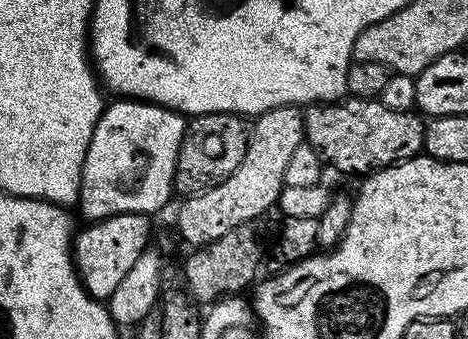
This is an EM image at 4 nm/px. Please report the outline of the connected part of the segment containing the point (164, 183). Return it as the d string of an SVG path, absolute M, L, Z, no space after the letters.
M113 100L105 107L105 111L101 114L99 124L95 128L95 132L91 136L91 144L87 148L87 156L83 164L83 172L81 173L81 188L79 191L79 207L81 206L81 214L90 223L102 222L105 218L110 218L116 214L126 214L127 212L135 212L136 214L156 215L156 210L161 210L169 202L169 197L175 194L175 179L177 177L177 157L179 156L179 148L181 141L185 135L187 118L184 114L178 114L175 110L167 110L163 106L154 106L152 102L142 102L140 100Z

